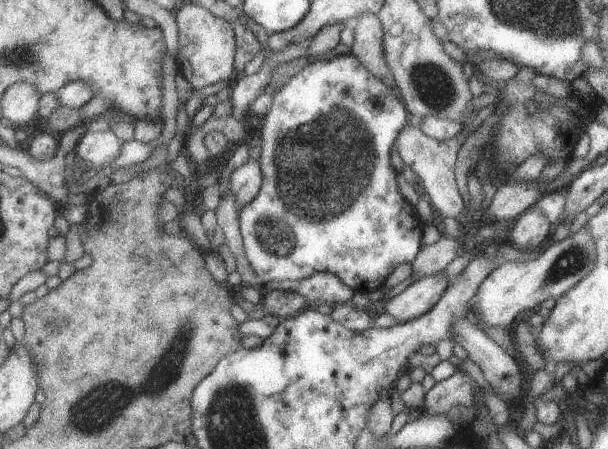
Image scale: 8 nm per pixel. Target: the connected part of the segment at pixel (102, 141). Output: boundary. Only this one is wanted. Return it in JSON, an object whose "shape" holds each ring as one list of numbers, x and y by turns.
{"shape":[[112,130,87,132,79,139,73,154,90,161,95,167,103,167,119,155,121,148,122,141]]}

